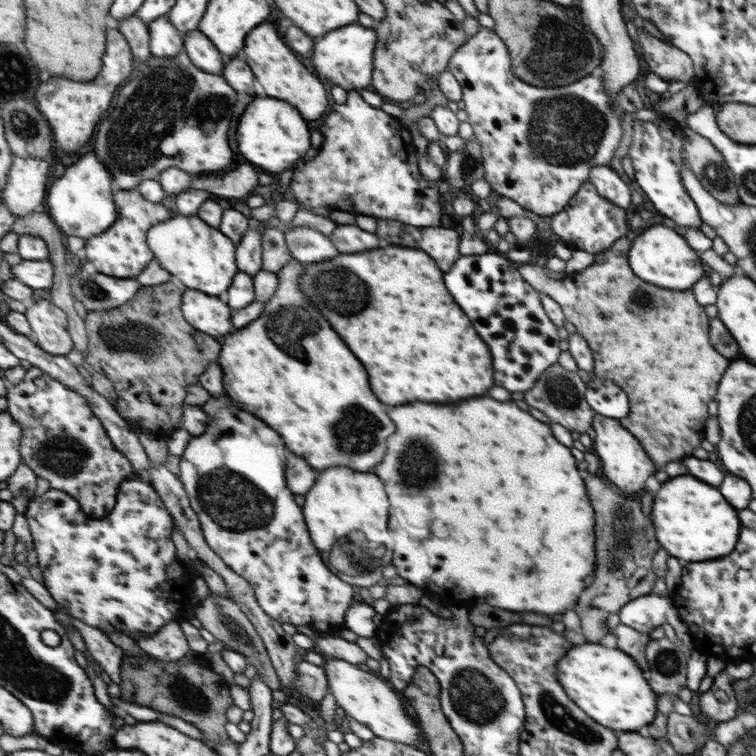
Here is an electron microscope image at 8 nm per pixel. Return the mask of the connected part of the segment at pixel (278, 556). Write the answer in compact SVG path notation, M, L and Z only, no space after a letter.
M227 396L225 398L210 398L203 406L202 409L209 415L209 426L207 426L207 432L199 436L193 437L189 445L187 445L184 455L180 458L179 462L179 477L183 481L184 487L188 492L191 500L191 506L193 506L195 512L197 512L201 524L202 530L208 546L236 573L241 577L244 577L252 584L252 588L256 593L258 605L264 610L269 617L273 617L273 620L277 622L285 622L285 624L292 624L293 626L308 626L310 629L318 633L325 633L330 627L343 624L344 614L349 609L352 597L359 595L363 599L363 603L372 607L372 601L363 587L358 587L358 592L355 593L352 588L346 582L336 578L331 572L329 572L327 566L325 566L323 560L320 558L319 550L312 544L311 538L308 536L307 525L304 522L304 514L301 512L301 507L297 506L293 502L293 494L285 488L285 478L283 478L283 462L285 462L285 446L281 442L281 438L269 428L265 426L261 420L257 420L253 414L249 412L237 412L235 410L235 404L233 400Z

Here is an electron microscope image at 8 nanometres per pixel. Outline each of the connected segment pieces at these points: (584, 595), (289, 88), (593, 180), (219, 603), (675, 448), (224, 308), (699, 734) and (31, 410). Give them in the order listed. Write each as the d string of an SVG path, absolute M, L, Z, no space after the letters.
M585 475L585 488L589 488L589 500L593 500L593 512L597 512L597 576L593 584L584 588L573 606L580 620L580 631L587 643L597 642L607 634L605 620L609 613L617 613L625 604L651 593L655 574L651 572L651 556L659 549L653 526L641 512L641 504L635 496L627 495L594 475Z
M257 24L257 28L249 34L247 46L247 64L253 68L257 82L261 82L267 96L283 100L299 110L305 120L317 120L327 110L327 94L323 84L305 70L305 66L293 56L293 52L281 42L279 34L271 24Z
M607 165L592 167L587 180L597 192L597 195L607 199L619 208L629 208L629 188L622 182L617 173Z
M209 592L209 596L202 602L201 608L198 609L196 618L201 622L209 632L213 633L225 646L237 652L243 653L247 658L253 660L253 665L257 669L263 680L263 684L271 690L280 690L280 683L277 676L270 666L270 659L266 654L264 644L257 634L255 625L249 620L249 617L243 613L240 606L231 599L217 597Z
M621 237L615 240L609 248L606 248L604 252L595 253L593 255L593 262L584 268L583 270L571 273L562 279L551 279L545 275L545 269L543 267L530 265L523 263L519 265L521 268L521 276L529 285L538 293L545 294L557 302L560 306L561 312L564 314L565 320L573 324L575 332L585 339L587 346L590 348L593 359L592 376L597 378L609 378L613 384L617 384L625 394L627 394L627 400L629 400L629 412L625 418L618 418L621 420L621 424L625 424L625 428L629 428L629 432L633 434L640 441L641 448L648 454L649 460L653 460L653 466L655 468L661 468L663 464L671 462L671 460L679 460L683 456L689 456L693 452L695 446L699 446L701 438L703 438L703 424L705 424L705 418L707 418L707 402L713 398L715 394L715 386L721 378L721 374L725 372L729 360L723 358L721 354L717 354L709 342L707 342L707 316L703 314L703 307L699 306L695 302L691 289L685 289L680 291L673 291L665 288L659 288L637 278L637 275L633 273L633 270L629 268L628 264L628 250L630 247L630 241Z
M186 288L183 292L181 310L196 330L218 339L236 330L233 326L233 312L224 297Z
M673 712L667 718L665 735L677 754L691 755L711 738L712 733L711 727L701 723L696 717Z
M37 366L28 369L21 384L7 388L6 398L7 411L24 429L21 442L24 462L49 482L49 488L75 497L92 518L109 516L118 502L121 483L133 477L134 468L111 440L91 402Z

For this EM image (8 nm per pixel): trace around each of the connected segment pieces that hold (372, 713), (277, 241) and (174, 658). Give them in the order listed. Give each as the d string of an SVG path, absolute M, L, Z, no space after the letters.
M324 659L321 668L336 706L343 709L345 716L369 728L375 737L389 742L401 742L407 746L417 746L417 742L422 739L421 730L417 728L417 722L413 722L413 718L405 712L399 696L383 680L367 674L367 670L356 667L344 660L325 661Z
M264 225L260 240L262 245L261 270L277 273L279 268L291 259L288 249L285 248L284 234L277 227Z
M169 622L155 635L136 640L142 651L160 662L173 663L182 660L191 652L188 638L179 626L180 622Z

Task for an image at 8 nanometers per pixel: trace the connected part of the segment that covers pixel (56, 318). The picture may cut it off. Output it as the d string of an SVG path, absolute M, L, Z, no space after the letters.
M39 298L27 305L26 315L37 338L36 343L45 352L63 356L73 350L73 340L67 330L67 314L57 304Z

